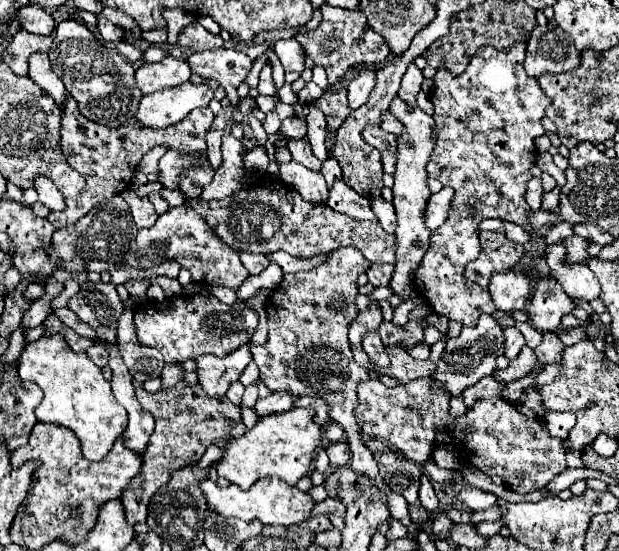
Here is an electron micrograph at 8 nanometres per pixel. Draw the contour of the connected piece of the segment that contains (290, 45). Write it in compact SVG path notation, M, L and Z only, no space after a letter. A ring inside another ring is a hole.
M296 38L278 40L274 44L274 48L276 48L276 54L278 54L278 58L280 58L286 72L302 72L304 70L306 54L304 54L302 44Z

